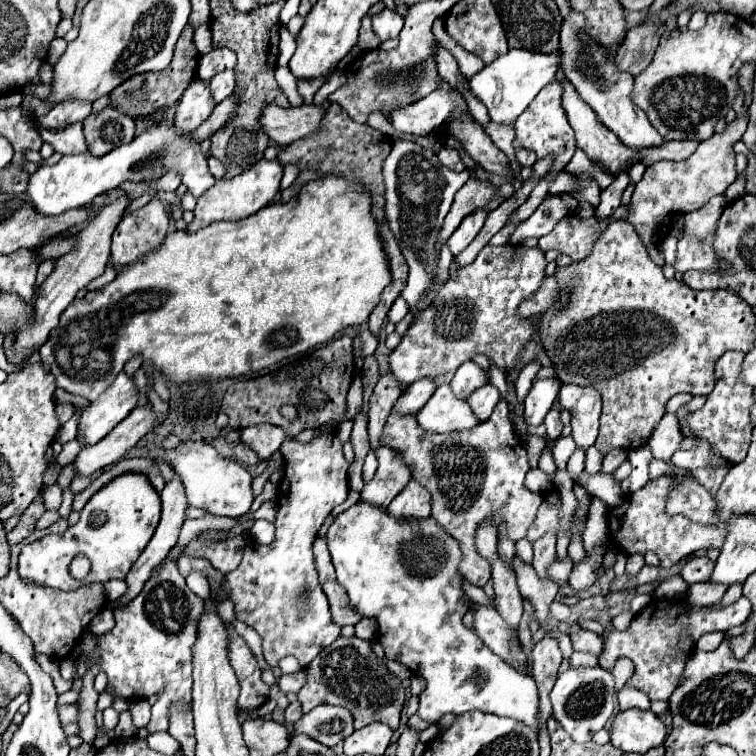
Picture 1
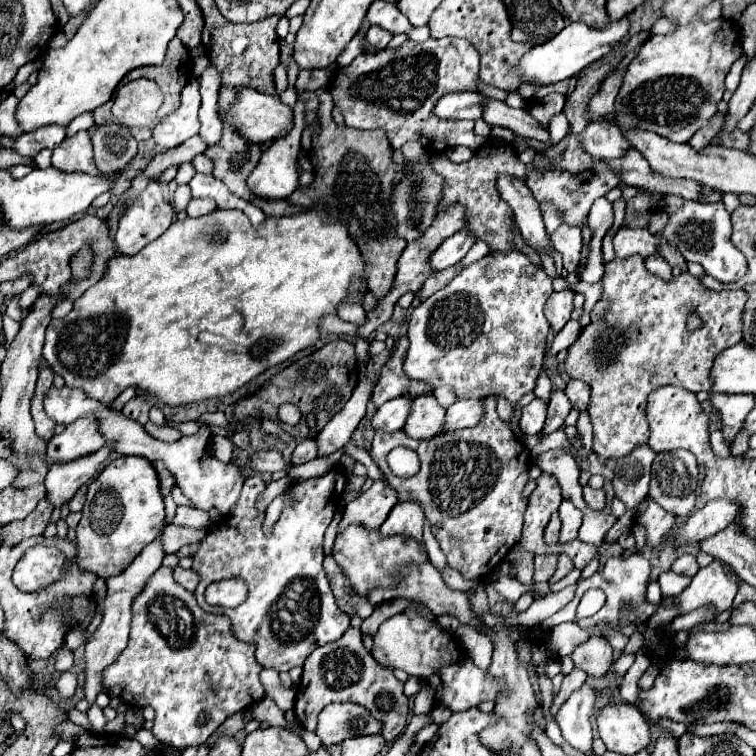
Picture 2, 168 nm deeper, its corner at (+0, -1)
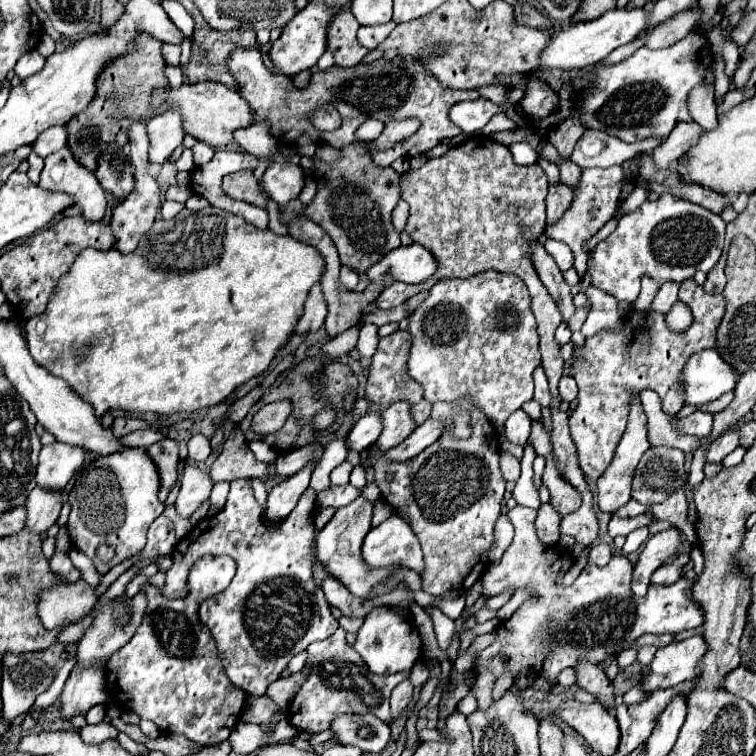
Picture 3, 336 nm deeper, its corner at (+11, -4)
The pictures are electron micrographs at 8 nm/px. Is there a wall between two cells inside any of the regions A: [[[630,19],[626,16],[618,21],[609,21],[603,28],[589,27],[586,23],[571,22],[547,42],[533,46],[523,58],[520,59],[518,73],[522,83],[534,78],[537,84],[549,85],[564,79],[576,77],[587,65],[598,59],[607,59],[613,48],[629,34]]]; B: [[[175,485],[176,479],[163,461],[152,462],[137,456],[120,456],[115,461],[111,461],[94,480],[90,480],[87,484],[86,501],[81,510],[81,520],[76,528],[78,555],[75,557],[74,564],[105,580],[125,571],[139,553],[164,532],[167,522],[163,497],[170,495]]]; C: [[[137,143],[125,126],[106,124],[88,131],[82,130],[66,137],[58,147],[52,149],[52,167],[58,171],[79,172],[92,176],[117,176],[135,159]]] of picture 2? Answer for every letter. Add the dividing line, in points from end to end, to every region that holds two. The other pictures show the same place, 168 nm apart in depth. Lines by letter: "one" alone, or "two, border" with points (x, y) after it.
A: one
B: two, border (154, 462), (152, 466), (158, 476), (159, 489), (163, 496)
C: two, border (88, 131), (94, 162), (104, 173)

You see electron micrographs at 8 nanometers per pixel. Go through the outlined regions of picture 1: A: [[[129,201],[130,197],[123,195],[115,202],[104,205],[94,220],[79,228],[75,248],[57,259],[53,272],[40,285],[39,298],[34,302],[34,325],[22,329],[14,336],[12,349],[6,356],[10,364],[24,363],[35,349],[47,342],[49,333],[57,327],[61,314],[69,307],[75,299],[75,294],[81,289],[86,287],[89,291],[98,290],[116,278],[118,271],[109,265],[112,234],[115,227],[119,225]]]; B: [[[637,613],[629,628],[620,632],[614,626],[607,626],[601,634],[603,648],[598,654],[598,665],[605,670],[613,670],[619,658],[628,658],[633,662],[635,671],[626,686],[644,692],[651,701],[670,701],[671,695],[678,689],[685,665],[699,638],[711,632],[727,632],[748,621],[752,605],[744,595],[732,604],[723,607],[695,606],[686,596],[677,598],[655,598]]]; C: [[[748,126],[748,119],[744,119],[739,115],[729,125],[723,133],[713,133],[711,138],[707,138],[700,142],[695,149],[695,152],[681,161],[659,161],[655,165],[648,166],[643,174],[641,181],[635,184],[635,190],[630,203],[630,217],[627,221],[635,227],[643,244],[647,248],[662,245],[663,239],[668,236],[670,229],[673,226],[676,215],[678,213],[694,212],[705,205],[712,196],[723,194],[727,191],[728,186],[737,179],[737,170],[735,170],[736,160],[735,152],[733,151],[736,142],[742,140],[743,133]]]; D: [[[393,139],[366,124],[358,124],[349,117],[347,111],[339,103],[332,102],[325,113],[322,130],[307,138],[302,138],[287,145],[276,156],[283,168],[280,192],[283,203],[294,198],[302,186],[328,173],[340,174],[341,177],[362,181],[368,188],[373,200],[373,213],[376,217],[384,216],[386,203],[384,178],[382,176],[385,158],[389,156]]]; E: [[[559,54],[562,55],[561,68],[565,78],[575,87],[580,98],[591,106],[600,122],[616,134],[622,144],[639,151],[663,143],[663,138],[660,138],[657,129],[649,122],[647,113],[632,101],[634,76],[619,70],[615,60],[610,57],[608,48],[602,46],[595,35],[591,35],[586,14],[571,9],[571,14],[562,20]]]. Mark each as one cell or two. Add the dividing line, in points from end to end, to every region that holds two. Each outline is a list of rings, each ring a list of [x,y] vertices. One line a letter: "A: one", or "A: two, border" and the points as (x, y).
A: two, border (109, 265), (97, 276), (86, 287)
B: one
C: one
D: two, border (283, 167), (292, 163), (297, 168), (298, 174), (287, 187), (280, 190)
E: one

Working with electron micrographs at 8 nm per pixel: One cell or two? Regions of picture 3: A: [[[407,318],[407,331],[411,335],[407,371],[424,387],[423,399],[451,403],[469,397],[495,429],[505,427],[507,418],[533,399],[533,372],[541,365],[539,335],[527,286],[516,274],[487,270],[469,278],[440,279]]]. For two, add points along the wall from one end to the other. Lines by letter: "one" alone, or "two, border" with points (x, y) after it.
A: one

